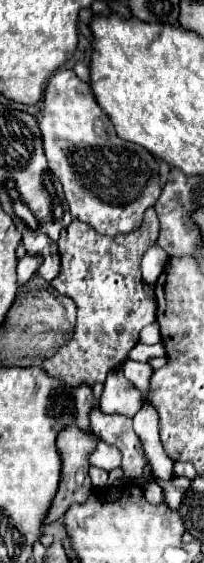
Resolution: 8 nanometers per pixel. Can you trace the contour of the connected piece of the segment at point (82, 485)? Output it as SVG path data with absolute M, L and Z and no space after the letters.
M75 425L65 427L65 429L59 433L59 437L57 437L57 451L59 451L59 455L61 455L61 481L59 481L59 489L57 489L57 493L55 493L51 505L49 505L49 511L47 511L47 515L45 515L43 527L49 525L49 523L53 523L53 521L57 521L59 517L63 517L63 513L69 509L69 505L71 505L73 501L85 503L91 493L93 493L93 495L97 493L95 487L93 487L93 483L91 483L91 479L89 479L89 475L87 475L87 469L89 469L87 457L89 457L89 453L91 453L95 447L97 447L97 437L95 437L95 435L81 435L81 431L77 431Z

